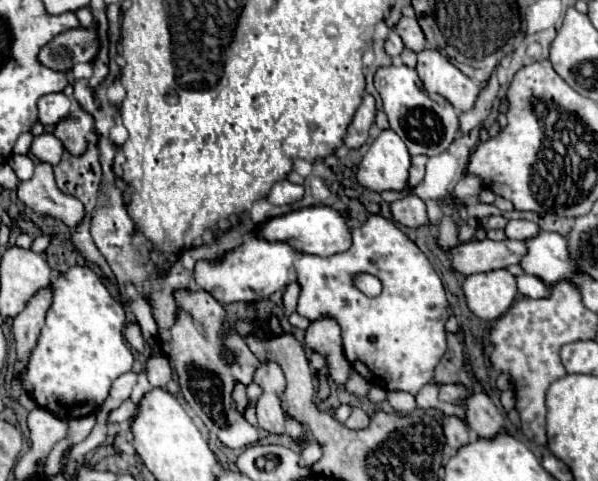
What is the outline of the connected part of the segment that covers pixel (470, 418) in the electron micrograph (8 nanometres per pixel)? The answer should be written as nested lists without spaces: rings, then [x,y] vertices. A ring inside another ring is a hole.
[[[483,390],[473,392],[473,396],[465,400],[465,410],[467,410],[467,422],[479,438],[491,440],[493,436],[505,432],[505,418],[499,414],[497,406]]]

